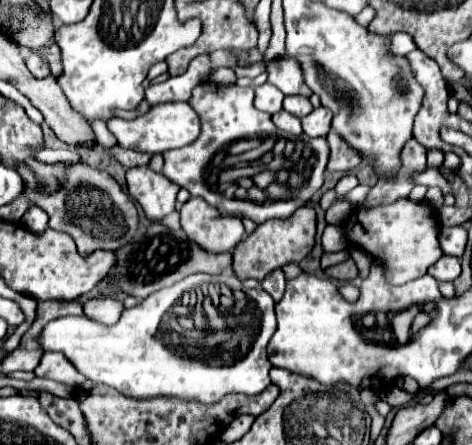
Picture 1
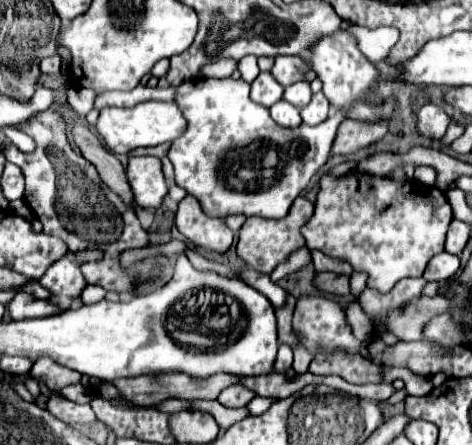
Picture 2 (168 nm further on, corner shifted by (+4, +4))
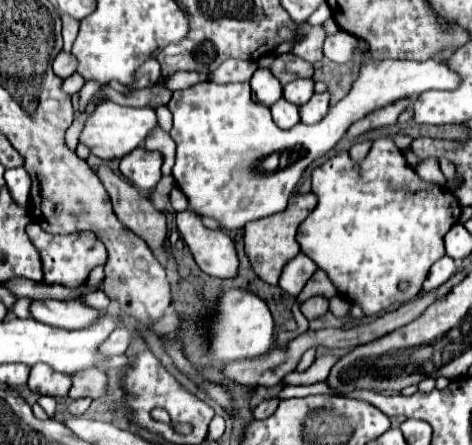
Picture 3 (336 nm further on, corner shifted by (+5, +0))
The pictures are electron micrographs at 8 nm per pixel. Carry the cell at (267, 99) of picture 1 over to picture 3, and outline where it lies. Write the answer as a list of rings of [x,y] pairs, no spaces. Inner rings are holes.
[[[258,69],[250,79],[250,87],[256,99],[266,107],[272,107],[282,97],[282,85],[270,69]]]

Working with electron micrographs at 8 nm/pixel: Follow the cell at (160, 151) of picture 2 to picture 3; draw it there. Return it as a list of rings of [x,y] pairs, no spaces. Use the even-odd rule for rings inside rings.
[[[156,129],[148,135],[144,149],[148,151],[160,151],[163,157],[162,175],[170,175],[172,167],[174,167],[174,157],[176,157],[176,143],[172,141],[172,137],[164,131],[164,129]]]

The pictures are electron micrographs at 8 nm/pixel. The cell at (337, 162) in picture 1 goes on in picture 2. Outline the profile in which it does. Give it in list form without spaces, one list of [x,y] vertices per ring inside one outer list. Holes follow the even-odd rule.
[[[345,119],[337,131],[333,153],[349,155],[363,147],[369,147],[371,143],[379,141],[387,133],[387,127],[389,127],[389,121],[377,121],[377,125],[369,125],[367,121]]]

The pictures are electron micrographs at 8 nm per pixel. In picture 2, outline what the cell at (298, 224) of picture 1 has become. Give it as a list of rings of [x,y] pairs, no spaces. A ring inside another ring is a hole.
[[[297,197],[291,205],[291,211],[283,219],[261,219],[261,217],[249,217],[241,231],[239,231],[239,243],[237,243],[237,253],[239,257],[253,267],[259,273],[271,273],[279,263],[283,263],[289,253],[305,245],[305,239],[301,235],[301,227],[309,221],[313,215],[313,203],[305,197]]]

